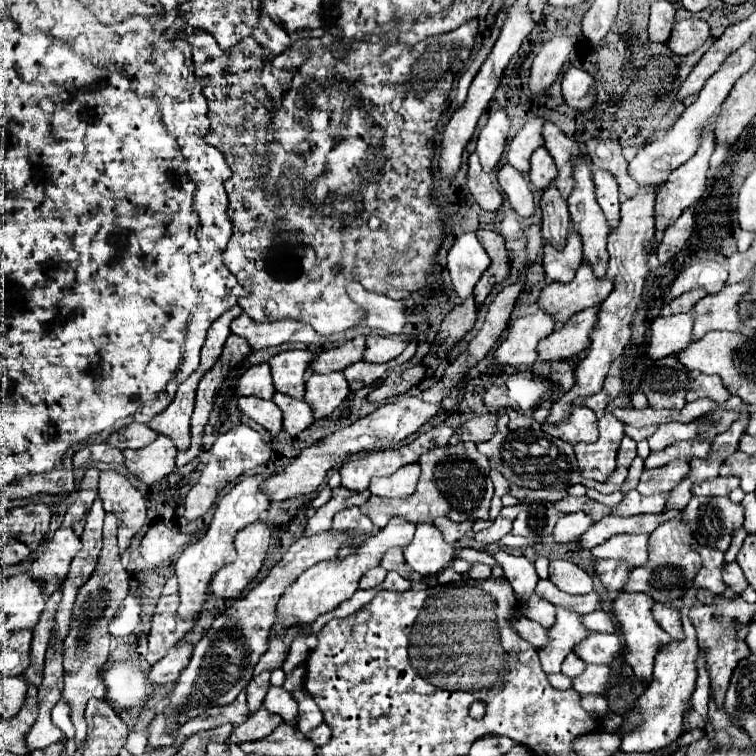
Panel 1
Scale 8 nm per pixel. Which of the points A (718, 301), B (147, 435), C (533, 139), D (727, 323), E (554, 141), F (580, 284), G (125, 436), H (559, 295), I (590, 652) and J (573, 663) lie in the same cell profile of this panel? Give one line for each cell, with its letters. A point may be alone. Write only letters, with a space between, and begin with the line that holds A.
A D
B G
C
E
F H
I
J

